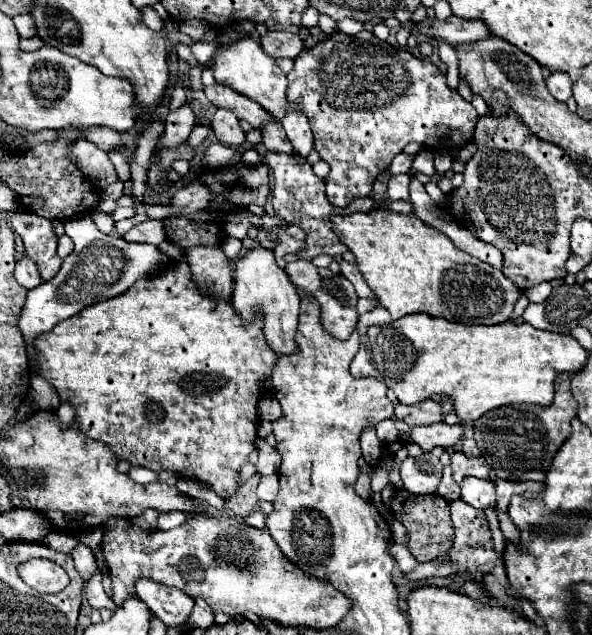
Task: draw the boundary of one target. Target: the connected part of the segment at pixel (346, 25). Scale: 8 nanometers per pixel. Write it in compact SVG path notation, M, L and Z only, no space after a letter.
M344 19L344 21L336 21L336 29L334 29L334 33L360 33L364 29L364 23L356 23L356 21L352 21L352 19Z

